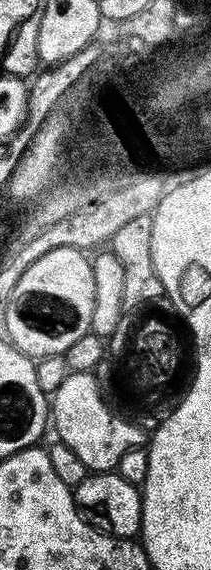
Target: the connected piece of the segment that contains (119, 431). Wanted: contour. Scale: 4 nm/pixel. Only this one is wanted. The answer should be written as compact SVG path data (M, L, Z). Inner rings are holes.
M69 372L64 376L66 378L58 384L57 391L51 394L51 426L57 429L56 437L67 444L67 448L71 448L71 452L75 452L91 472L116 471L124 453L146 445L147 434L109 411L108 404L101 399L96 373Z

